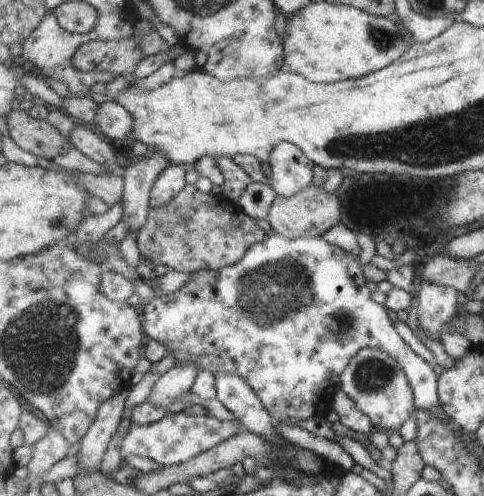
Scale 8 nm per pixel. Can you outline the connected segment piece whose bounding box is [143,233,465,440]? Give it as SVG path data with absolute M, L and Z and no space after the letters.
M273 233L263 242L257 242L253 244L245 258L239 262L239 264L233 264L231 266L225 266L225 268L219 268L219 270L199 270L191 275L191 280L185 284L181 290L177 292L167 294L163 298L155 297L151 302L144 303L145 309L143 309L143 328L146 334L151 340L157 340L161 344L167 346L167 352L173 354L175 358L175 367L183 366L187 362L197 362L199 364L199 372L203 372L203 369L213 372L213 376L217 378L217 374L239 374L241 378L245 378L245 382L253 388L253 392L259 396L263 401L267 412L270 412L272 418L277 421L283 420L315 420L315 418L325 418L331 414L331 408L333 404L334 394L341 386L341 376L346 371L346 368L351 364L351 358L357 357L359 352L364 348L374 348L387 352L387 354L395 357L399 364L402 365L403 370L406 372L410 384L414 389L415 406L417 410L425 410L429 412L431 416L437 416L439 420L443 420L449 428L453 428L453 432L463 440L465 436L459 432L459 428L455 426L456 422L451 419L450 416L443 414L442 402L438 393L438 377L435 374L432 366L423 360L422 356L419 356L416 352L413 352L413 348L403 340L403 337L391 320L390 313L387 312L387 307L381 305L373 300L372 293L367 288L365 282L367 279L363 276L363 270L359 264L359 258L355 260L355 256L327 240L323 240L322 237L305 237L289 240L283 238L283 236Z

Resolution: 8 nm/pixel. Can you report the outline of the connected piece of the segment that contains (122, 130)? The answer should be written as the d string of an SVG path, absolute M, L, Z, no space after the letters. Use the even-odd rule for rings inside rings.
M110 100L99 106L92 126L110 142L119 144L129 135L133 122L134 118L123 105Z

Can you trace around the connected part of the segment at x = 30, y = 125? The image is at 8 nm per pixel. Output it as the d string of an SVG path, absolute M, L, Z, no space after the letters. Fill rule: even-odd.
M13 109L8 114L11 139L40 160L57 158L67 146L67 138L48 120L33 118L29 111Z

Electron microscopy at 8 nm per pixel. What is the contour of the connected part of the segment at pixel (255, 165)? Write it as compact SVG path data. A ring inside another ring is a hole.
M282 142L269 153L267 162L262 161L255 155L237 155L232 159L239 165L253 181L267 184L274 192L282 197L292 197L301 190L314 184L314 168L316 164L307 158L307 155L299 146L290 142Z

